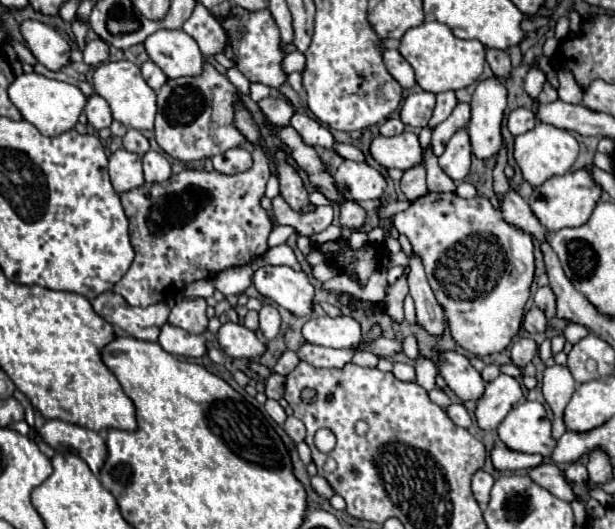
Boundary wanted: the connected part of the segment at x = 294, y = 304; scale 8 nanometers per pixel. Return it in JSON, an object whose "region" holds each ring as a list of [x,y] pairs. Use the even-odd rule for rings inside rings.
{"region":[[[261,267],[253,275],[253,283],[261,295],[291,311],[295,317],[313,313],[315,287],[305,271],[291,267]]]}

